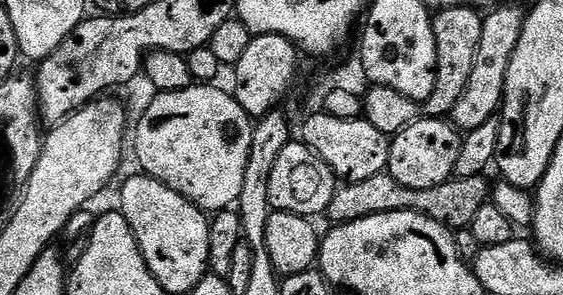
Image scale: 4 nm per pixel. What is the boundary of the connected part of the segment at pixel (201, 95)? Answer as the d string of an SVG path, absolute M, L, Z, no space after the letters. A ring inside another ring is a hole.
M195 82L189 88L176 90L175 92L159 92L152 106L148 107L147 112L136 120L138 129L134 132L134 150L138 167L145 175L156 178L164 182L172 190L176 190L182 196L187 196L197 208L202 209L207 214L213 214L223 210L230 210L237 205L240 198L240 190L244 186L244 170L248 166L248 154L252 150L252 134L254 133L254 124L252 118L240 106L240 102L229 91L222 88L216 88L213 83Z

